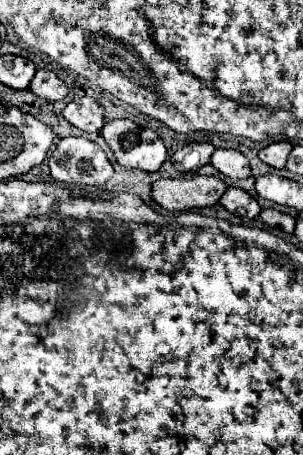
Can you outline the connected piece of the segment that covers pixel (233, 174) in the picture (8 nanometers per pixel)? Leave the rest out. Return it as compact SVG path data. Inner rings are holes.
M215 150L211 156L211 166L231 180L241 180L251 176L247 158L237 150Z

